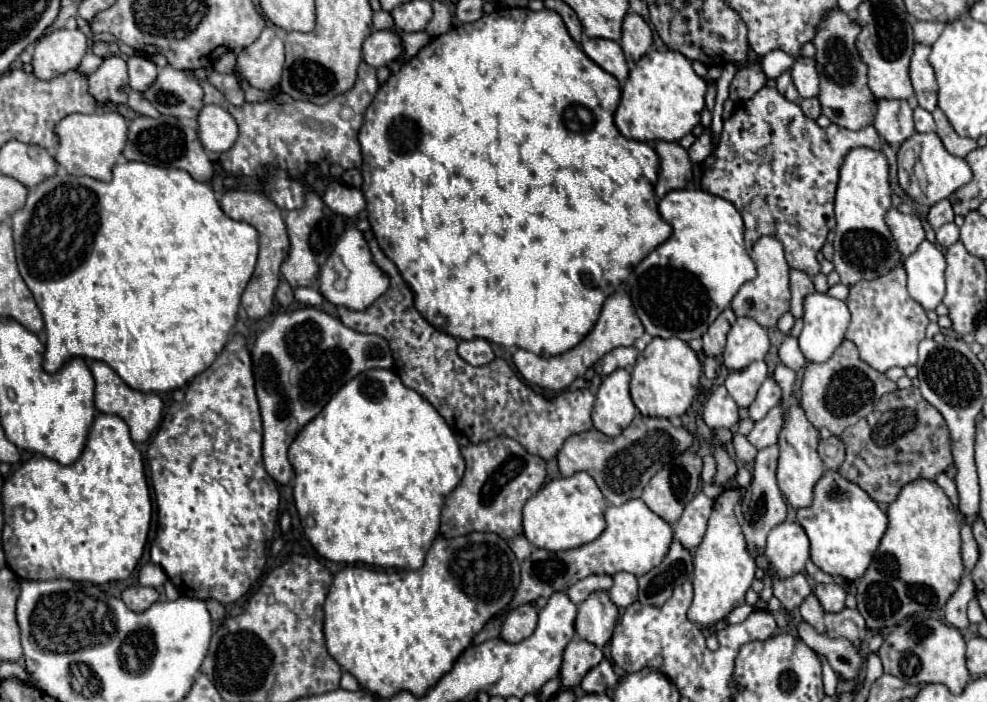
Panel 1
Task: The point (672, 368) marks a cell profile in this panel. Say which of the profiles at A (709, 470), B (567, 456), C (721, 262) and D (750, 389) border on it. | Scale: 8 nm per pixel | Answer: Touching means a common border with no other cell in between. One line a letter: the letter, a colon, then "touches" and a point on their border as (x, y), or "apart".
A: apart
B: touches (655, 416)
C: touches (672, 337)
D: apart

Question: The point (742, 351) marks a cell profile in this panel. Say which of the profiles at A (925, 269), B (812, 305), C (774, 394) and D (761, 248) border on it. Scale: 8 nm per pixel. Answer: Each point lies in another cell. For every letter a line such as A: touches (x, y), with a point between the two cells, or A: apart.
A: apart
B: apart
C: apart
D: touches (755, 321)

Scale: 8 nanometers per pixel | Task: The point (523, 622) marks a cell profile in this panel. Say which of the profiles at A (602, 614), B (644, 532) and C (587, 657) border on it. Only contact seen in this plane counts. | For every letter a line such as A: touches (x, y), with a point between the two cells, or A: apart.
A: apart
B: touches (522, 605)
C: apart

